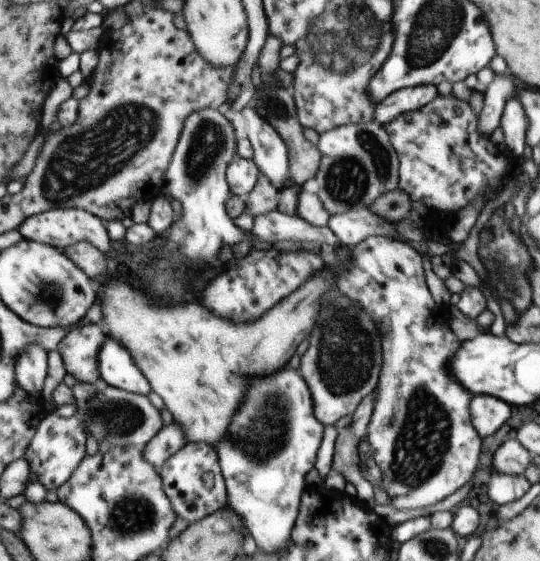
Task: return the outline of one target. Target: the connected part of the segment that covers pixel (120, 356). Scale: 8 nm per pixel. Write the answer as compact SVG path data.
M108 335L107 342L103 342L99 350L99 372L102 381L120 390L144 396L149 396L153 391L151 382L141 372L131 352Z

